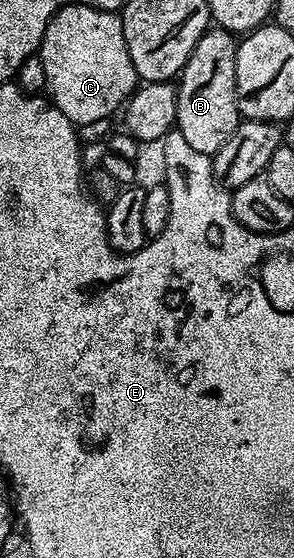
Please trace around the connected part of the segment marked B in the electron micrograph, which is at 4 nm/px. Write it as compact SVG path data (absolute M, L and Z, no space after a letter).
M219 28L205 30L178 76L180 80L184 79L184 83L176 86L178 112L175 129L183 130L186 144L198 152L209 156L216 154L218 148L234 136L236 125L242 120L234 97L233 35Z

